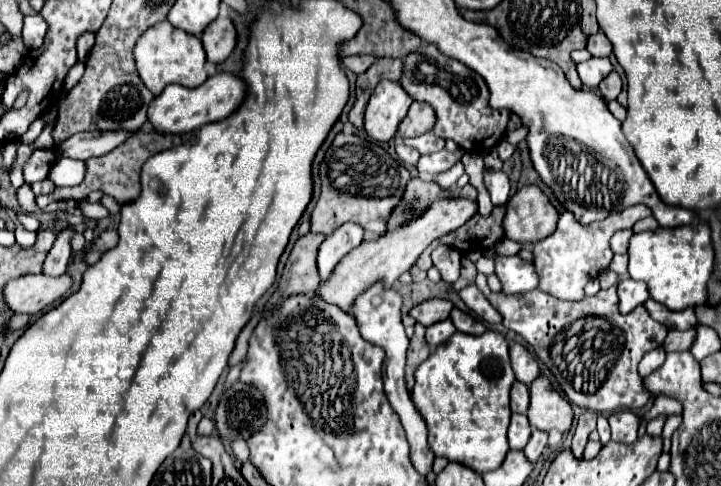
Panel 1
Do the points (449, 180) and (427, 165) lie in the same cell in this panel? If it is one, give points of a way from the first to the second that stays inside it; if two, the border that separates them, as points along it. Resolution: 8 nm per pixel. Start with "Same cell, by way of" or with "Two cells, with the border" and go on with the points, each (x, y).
Two cells, with the border (434, 180), (437, 175), (448, 171), (453, 165), (461, 161)

